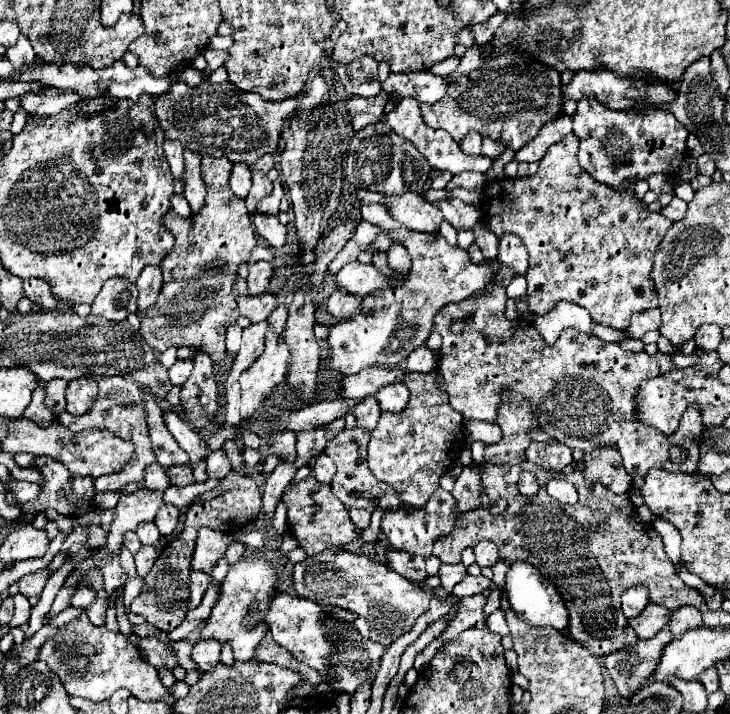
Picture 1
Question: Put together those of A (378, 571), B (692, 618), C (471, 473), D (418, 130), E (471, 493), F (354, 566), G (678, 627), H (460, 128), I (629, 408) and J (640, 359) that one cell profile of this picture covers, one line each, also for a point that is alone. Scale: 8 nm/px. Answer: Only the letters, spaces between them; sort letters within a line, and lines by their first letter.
A F
B G
C E
D
H
I J

